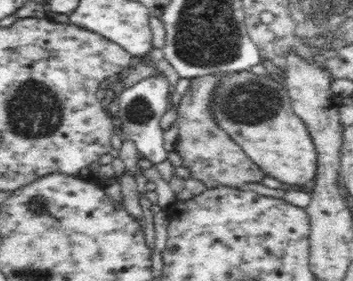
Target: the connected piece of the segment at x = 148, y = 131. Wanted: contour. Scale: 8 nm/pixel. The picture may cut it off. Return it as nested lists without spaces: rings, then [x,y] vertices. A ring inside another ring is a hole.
[[[154,74],[138,84],[126,88],[119,96],[120,110],[118,116],[122,121],[122,137],[124,141],[135,144],[138,153],[154,165],[167,160],[168,152],[164,148],[164,130],[160,127],[162,116],[167,112],[166,99],[169,94],[170,84],[164,74]]]

